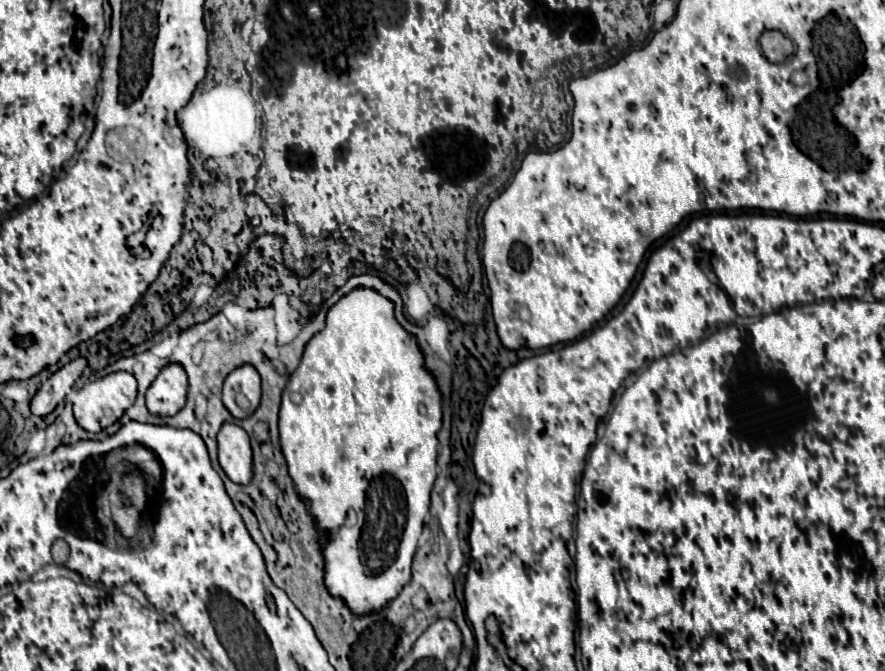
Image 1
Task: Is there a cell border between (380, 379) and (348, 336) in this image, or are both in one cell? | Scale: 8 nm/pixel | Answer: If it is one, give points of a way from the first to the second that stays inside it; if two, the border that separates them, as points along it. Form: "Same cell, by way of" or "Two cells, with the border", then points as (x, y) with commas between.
Same cell, by way of (363, 367)

